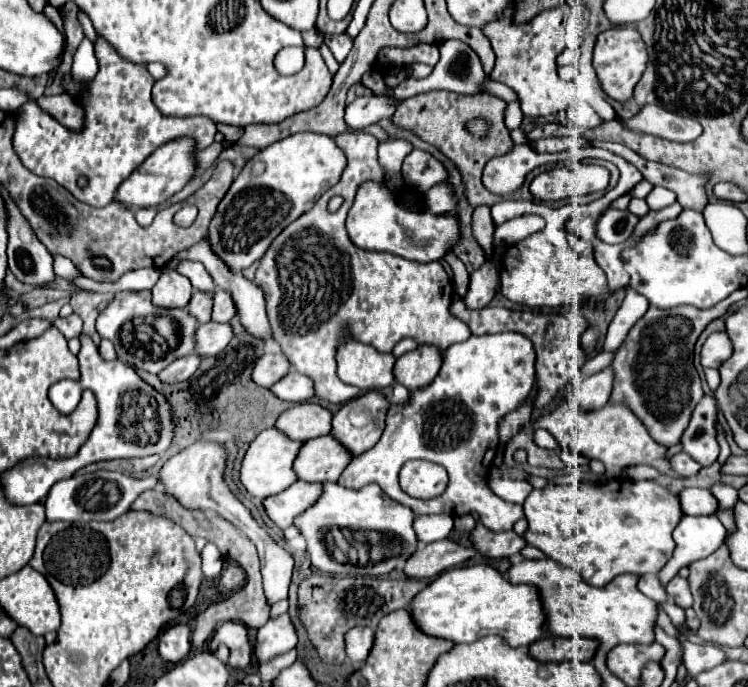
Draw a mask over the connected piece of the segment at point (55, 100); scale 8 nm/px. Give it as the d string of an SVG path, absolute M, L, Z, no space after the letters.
M67 93L43 95L37 99L38 105L53 116L61 125L79 132L84 126L85 113L81 105Z

